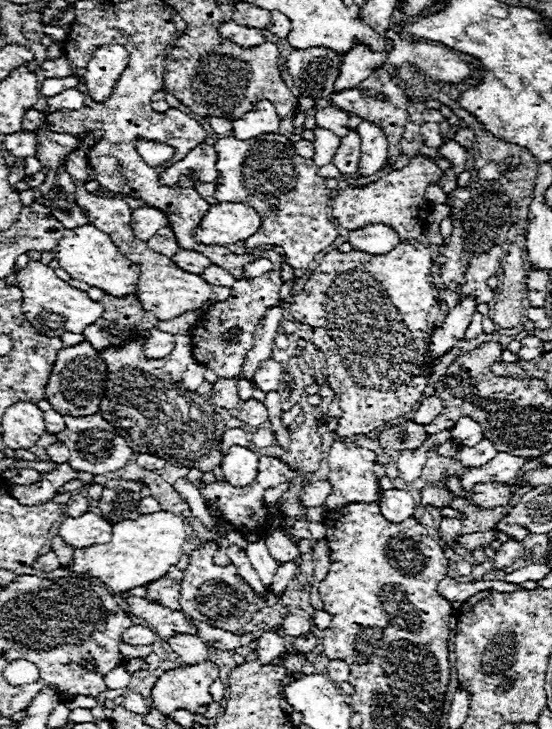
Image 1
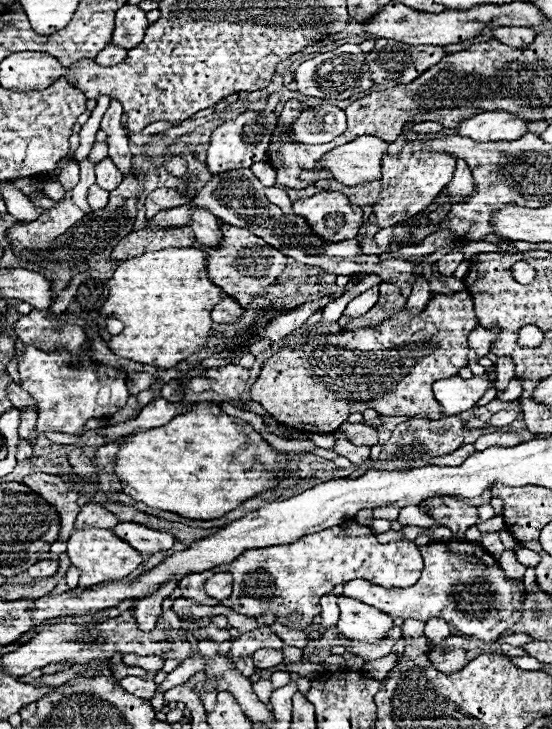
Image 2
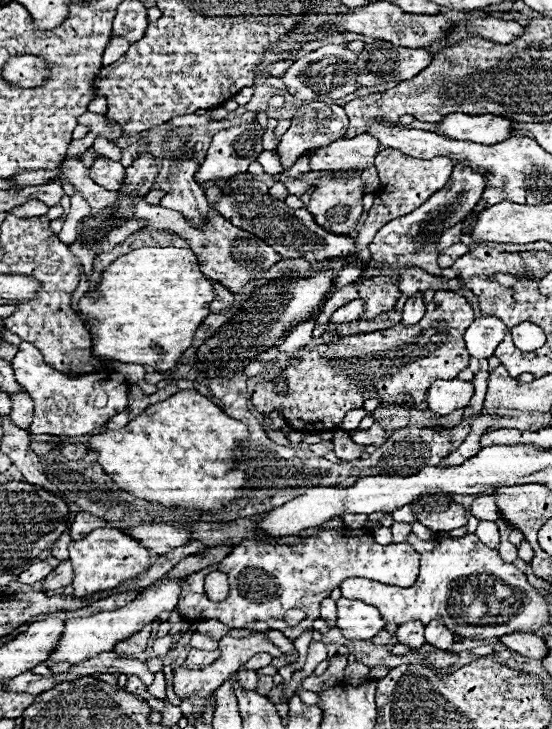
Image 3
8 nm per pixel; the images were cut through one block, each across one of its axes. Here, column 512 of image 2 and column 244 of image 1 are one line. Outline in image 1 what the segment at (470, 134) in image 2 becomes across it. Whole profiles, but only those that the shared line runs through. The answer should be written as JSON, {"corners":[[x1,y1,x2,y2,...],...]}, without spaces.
{"corners":[[262,100,258,102,250,112,246,112,242,118,234,120,234,136,238,140,248,140,260,134,270,134,278,132,280,128,280,118,276,114,276,108,272,102]]}

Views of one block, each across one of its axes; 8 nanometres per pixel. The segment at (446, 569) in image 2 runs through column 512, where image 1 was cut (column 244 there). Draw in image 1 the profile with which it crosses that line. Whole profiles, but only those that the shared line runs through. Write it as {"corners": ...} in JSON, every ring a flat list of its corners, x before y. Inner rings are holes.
{"corners":[[206,544,200,550,194,550,190,556,190,564,184,570,184,580,182,580,182,590,180,590,180,606,182,612,188,614,194,620,206,622,208,626,222,628,222,630,238,630,244,624,250,622,252,614,260,608,266,606,264,600,256,598,252,588,240,578,236,566,216,566,212,562,212,556,216,552,216,544],[224,582,224,590,222,590]]}

